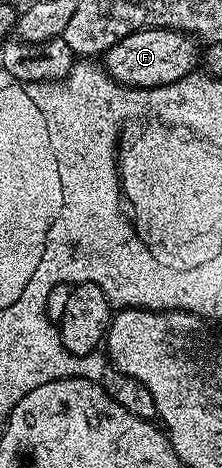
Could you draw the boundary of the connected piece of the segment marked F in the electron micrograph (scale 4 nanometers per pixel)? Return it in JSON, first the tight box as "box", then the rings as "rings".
{"box":[103,29,199,89],"rings":[[[137,29],[121,37],[119,43],[112,45],[103,55],[103,68],[120,85],[130,85],[133,89],[150,89],[156,85],[170,85],[179,79],[190,76],[199,65],[198,42],[190,34],[180,33],[177,29]]]}

